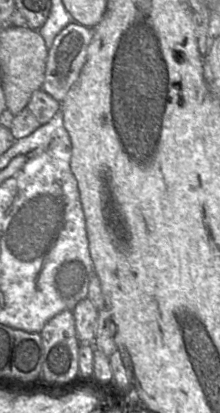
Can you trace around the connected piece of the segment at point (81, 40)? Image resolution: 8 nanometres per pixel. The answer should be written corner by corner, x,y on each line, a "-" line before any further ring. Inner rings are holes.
72,21
60,31
48,49
41,89
59,103
62,103
80,76
92,34
92,28

